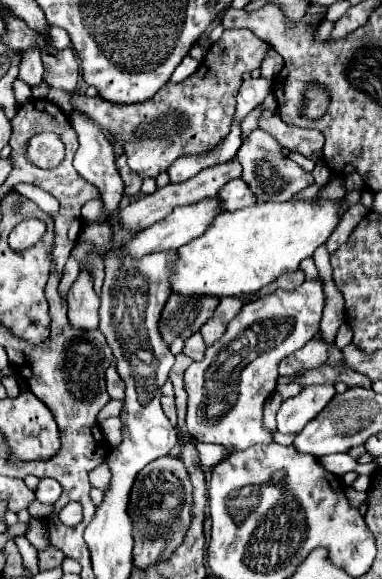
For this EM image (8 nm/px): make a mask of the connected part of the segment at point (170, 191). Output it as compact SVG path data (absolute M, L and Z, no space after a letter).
M232 159L230 163L220 163L220 165L208 167L208 169L200 171L196 177L192 177L192 179L188 179L188 181L184 181L184 183L170 183L170 185L158 189L158 191L152 193L152 195L146 195L146 197L142 197L142 199L138 199L138 201L132 201L128 207L122 209L120 221L122 221L128 229L132 229L132 231L150 227L150 225L154 225L156 221L166 219L166 217L174 211L174 207L178 207L178 205L190 205L190 203L200 201L200 199L204 199L204 197L214 197L228 181L232 181L232 179L236 179L236 177L240 177L240 175L242 175L242 165L240 165L240 161L236 161L236 159Z

